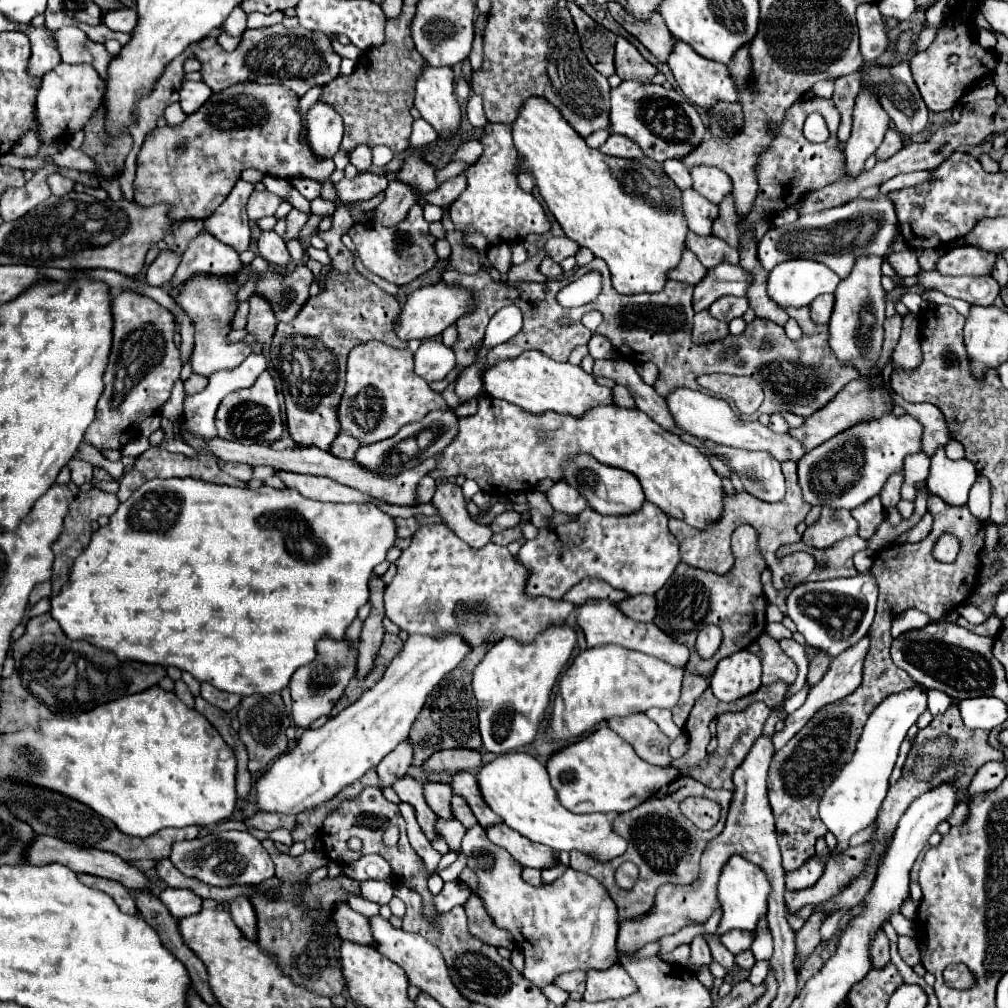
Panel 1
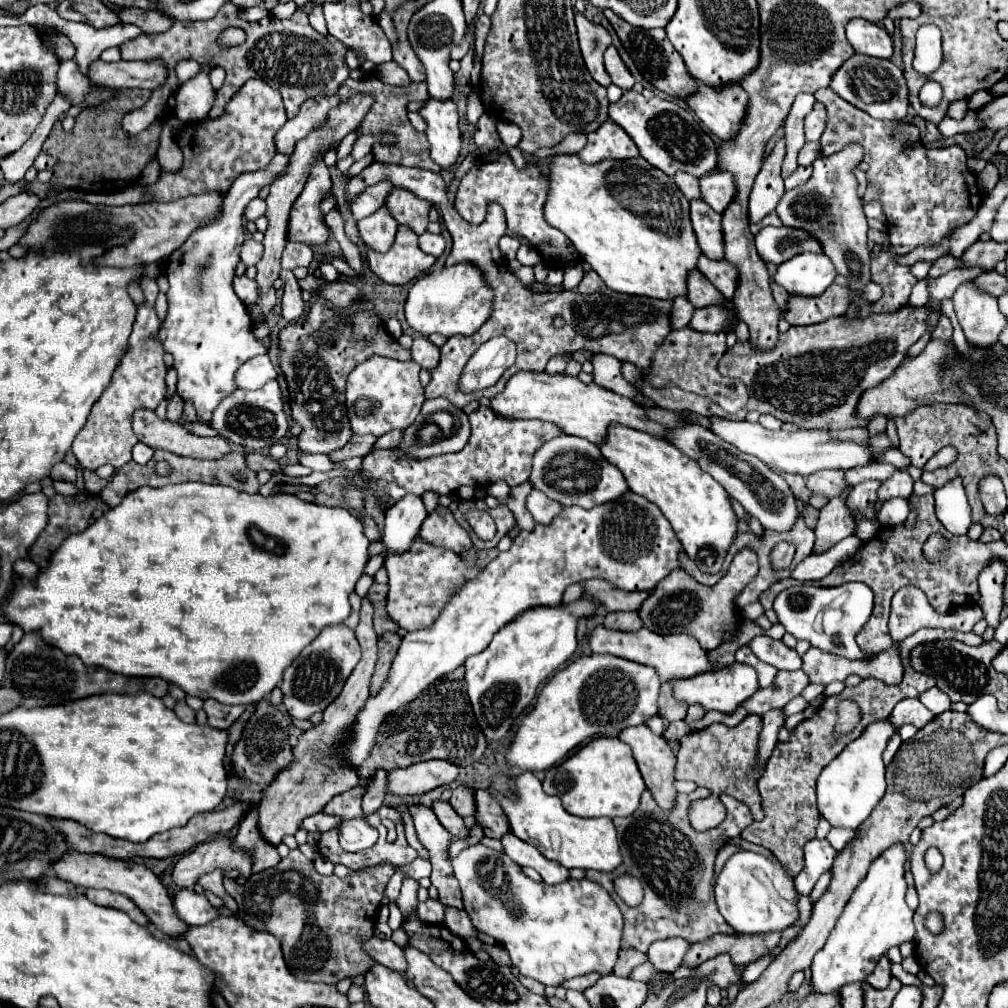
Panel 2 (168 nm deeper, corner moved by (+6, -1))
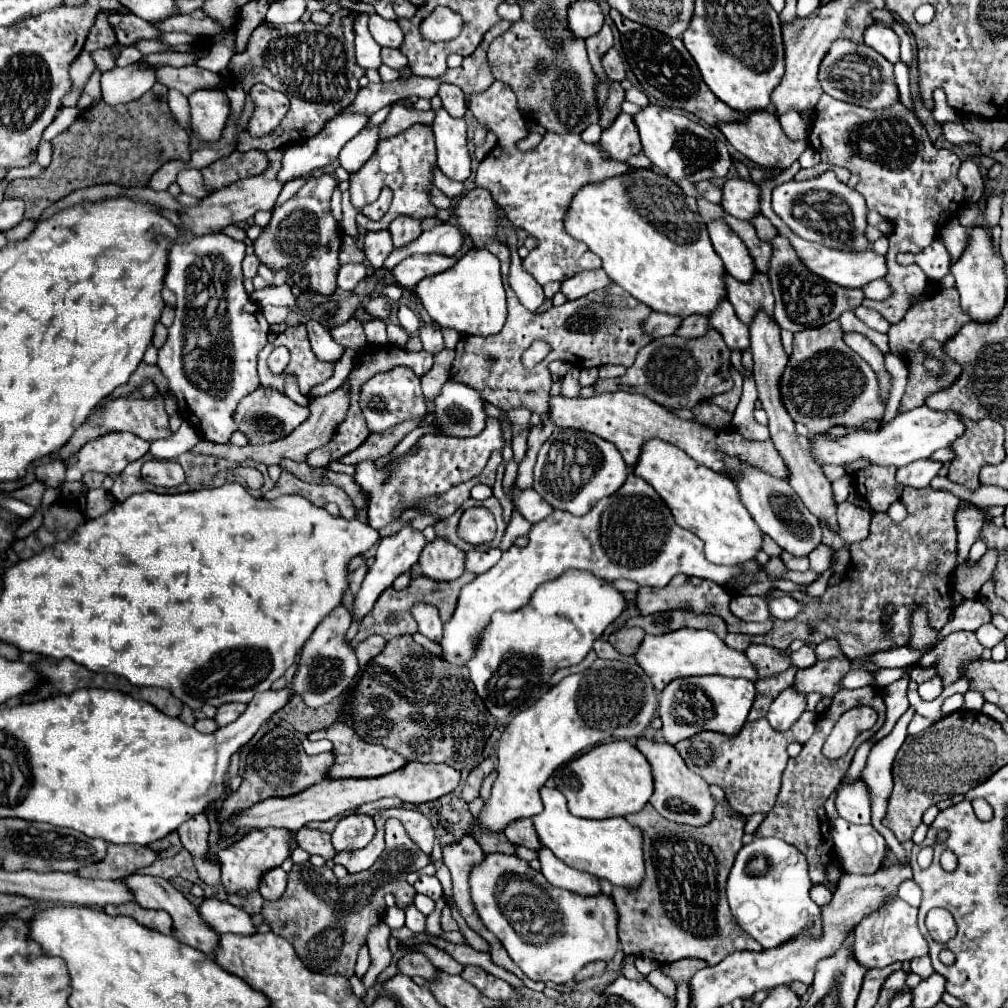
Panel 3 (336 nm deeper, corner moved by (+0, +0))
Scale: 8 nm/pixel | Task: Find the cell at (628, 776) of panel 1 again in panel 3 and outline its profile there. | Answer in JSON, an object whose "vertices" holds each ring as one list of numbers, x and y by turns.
{"vertices":[[629,741,597,745,553,773,555,787,567,797,569,811,585,819,609,819,639,813,653,795,651,767,645,755]]}

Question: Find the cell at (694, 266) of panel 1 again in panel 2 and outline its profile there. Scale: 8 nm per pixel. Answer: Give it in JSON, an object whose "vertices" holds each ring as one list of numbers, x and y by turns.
{"vertices":[[691,270,687,278,687,298,695,308,705,308,709,304,723,304,723,294,699,272]]}

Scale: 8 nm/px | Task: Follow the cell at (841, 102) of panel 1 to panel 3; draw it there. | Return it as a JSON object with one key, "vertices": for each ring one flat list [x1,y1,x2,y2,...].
{"vertices":[[823,93,815,107,807,139,819,151,823,163,845,167,849,173,859,175,855,191,865,197,867,209,875,209,891,221,893,237,889,237,889,253,885,255,889,267,885,279,893,287,893,295,885,301,865,299,863,305,879,311,889,323,899,323,929,279,919,265,905,267,897,263,897,253,919,253,925,249,941,225,953,219,955,209,965,203,965,191,957,179,961,161,955,159,955,153,937,149,929,139,923,139,919,119,901,103,871,111]]}

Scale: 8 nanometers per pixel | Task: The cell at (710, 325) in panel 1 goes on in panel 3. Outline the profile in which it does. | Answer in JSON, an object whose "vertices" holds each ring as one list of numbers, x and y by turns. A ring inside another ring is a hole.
{"vertices":[[709,329,705,337,693,341,693,345,689,349,681,343,683,343,683,339,679,339,677,335,659,337,659,339,649,341,637,353,635,363,627,369,627,373,623,377,597,379,593,385,593,389,595,389,593,395,607,393,607,391,627,391,627,393,645,395,651,401,655,401,667,409,693,409,697,403,733,389,733,381,729,375,731,351,727,349,723,337,719,333,715,333,715,329],[705,345,711,345,711,349,707,351,707,357,703,357,703,361,699,361]]}

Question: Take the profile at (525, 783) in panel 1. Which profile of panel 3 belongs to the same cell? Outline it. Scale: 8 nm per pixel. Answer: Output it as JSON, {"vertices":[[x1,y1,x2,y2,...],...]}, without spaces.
{"vertices":[[543,787,541,789,543,799,543,813,533,817,537,835,541,843,555,853,561,861,565,861,569,867,585,871,595,875,597,879,607,879,611,885,623,887,623,889,639,889,643,877,645,877,645,861,643,861,643,833,635,825,627,823,625,817,615,819,581,819,569,813,567,799,561,791]]}

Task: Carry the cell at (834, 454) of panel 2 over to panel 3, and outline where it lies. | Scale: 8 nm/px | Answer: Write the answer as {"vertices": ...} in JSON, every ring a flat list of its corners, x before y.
{"vertices":[[923,405,913,411,899,413,891,423,887,423,885,427,879,427,877,431,855,431,841,439,815,435,811,443,811,453,819,465,827,465,827,463,845,465,865,457,871,463,903,467,911,461,931,457,941,447,951,447,953,441,959,439,963,433,965,433,965,425,961,421,961,415,957,415,955,411,935,411]]}

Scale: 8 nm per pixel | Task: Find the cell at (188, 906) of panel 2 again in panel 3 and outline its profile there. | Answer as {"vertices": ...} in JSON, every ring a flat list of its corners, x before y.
{"vertices":[[205,899,199,907,201,917,215,927,219,933,237,933,237,935,251,935,257,933,257,927,251,921,251,915,229,901,219,899]]}

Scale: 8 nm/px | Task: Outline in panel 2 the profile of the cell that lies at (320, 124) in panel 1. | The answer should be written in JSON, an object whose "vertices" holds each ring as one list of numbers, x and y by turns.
{"vertices":[[319,154,313,160,313,166,301,196,293,204,291,220,289,220,289,240,315,246,315,244,323,244,329,238,329,230,319,212,323,192,329,188,331,188,329,170,323,162,323,154]]}

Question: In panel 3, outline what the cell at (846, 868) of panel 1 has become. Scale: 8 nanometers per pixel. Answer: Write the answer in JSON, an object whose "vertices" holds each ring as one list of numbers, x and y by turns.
{"vertices":[[681,959,677,963,671,963,671,965,661,965,661,973,665,973,667,977,671,977,675,983,687,983,689,987,689,981,691,977,695,975,695,971,707,967,705,961,697,961,697,959]]}

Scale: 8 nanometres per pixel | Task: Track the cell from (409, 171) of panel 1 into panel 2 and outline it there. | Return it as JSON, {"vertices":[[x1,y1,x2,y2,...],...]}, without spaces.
{"vertices":[[395,186,387,198,389,212,399,220,399,224,409,226,413,232,421,234,427,230,427,214,433,208,431,202,417,198,413,192]]}

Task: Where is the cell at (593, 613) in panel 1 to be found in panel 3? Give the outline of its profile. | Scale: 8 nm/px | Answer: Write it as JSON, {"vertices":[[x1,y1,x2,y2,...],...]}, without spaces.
{"vertices":[[679,629,665,635,645,635,639,653,635,655,641,669,651,677,651,683,661,691,669,681,689,675,725,675,725,677,745,677,757,681,759,673,751,665,745,653,727,647,709,629]]}

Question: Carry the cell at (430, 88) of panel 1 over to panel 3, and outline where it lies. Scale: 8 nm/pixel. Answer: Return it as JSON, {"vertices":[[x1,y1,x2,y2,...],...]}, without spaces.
{"vertices":[[443,107,435,113,433,133,437,141,437,165,453,181,467,181,471,175,471,157,467,151,465,119,453,119]]}

